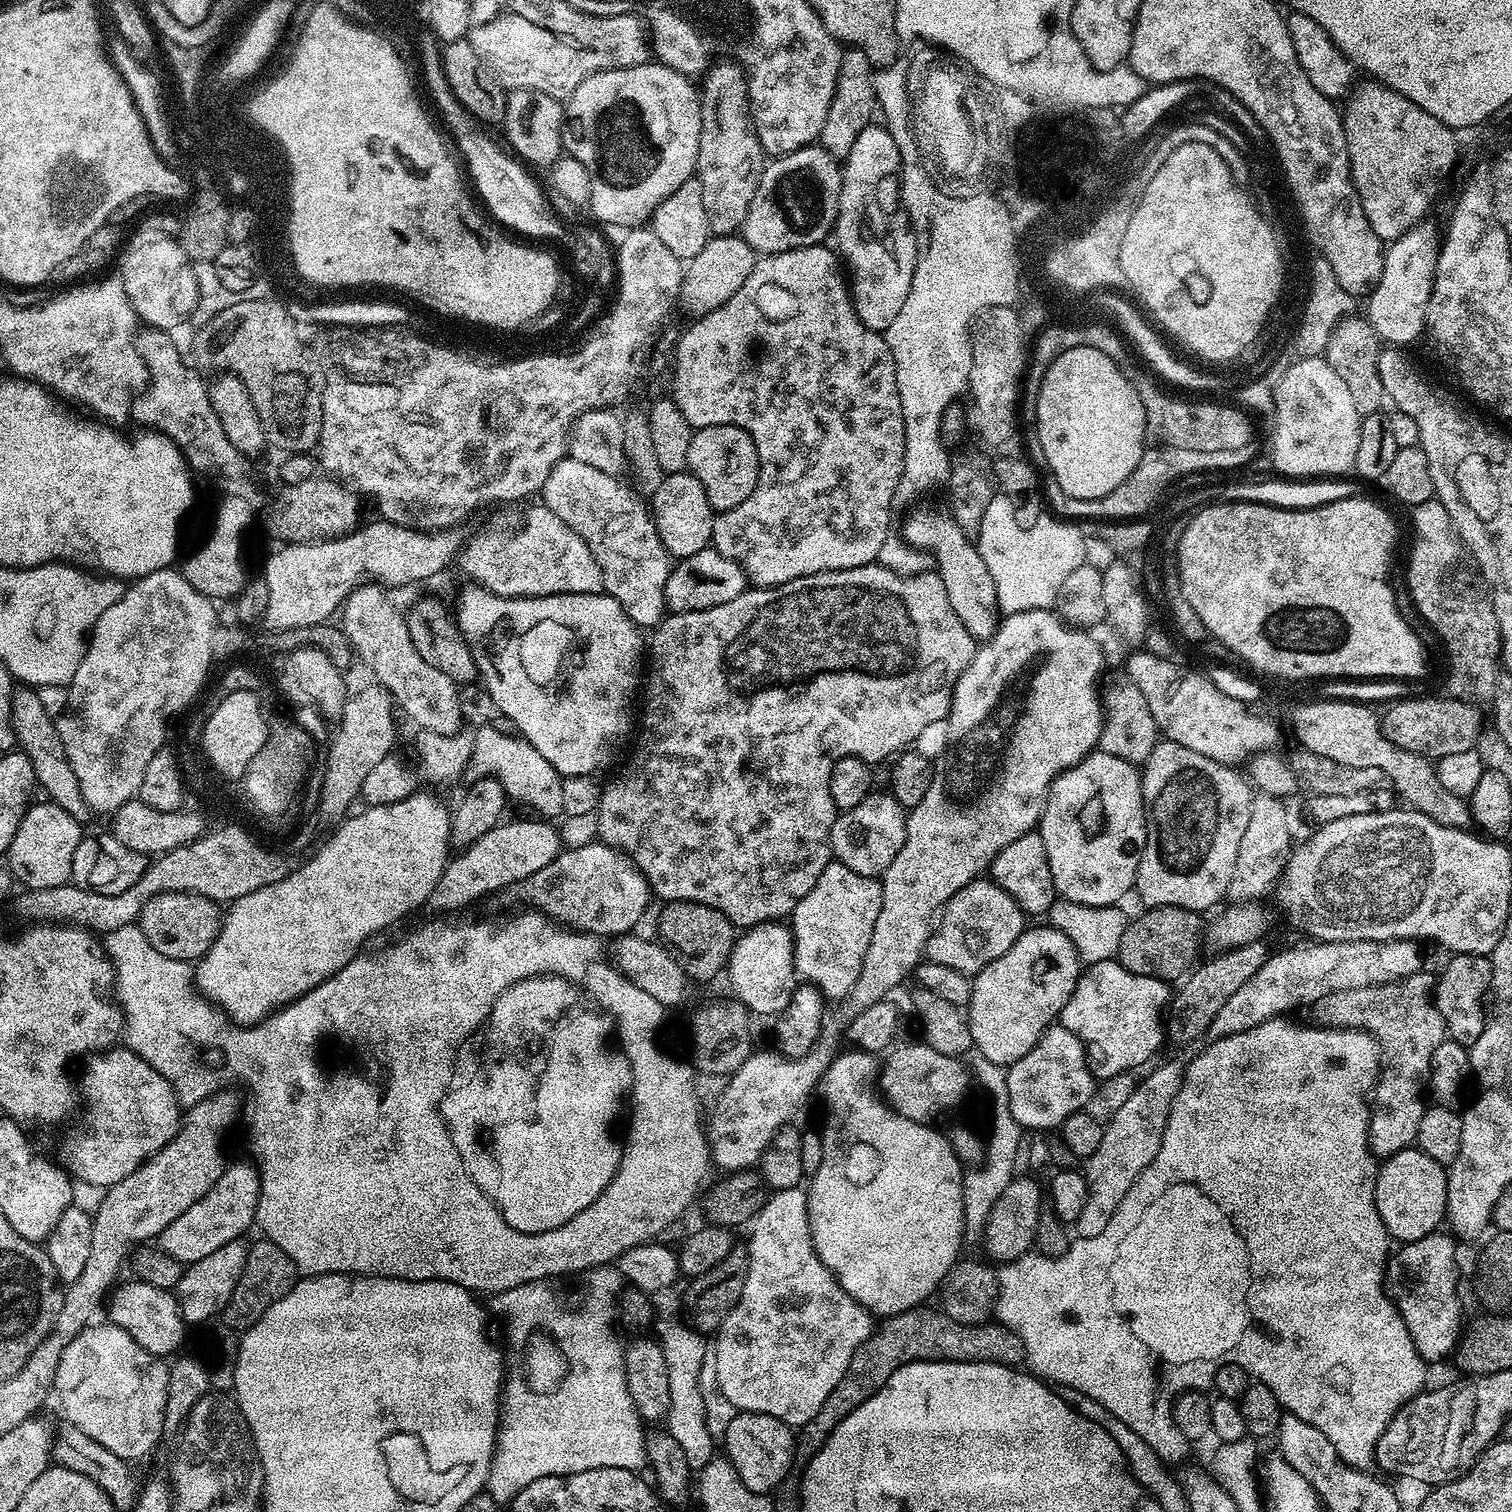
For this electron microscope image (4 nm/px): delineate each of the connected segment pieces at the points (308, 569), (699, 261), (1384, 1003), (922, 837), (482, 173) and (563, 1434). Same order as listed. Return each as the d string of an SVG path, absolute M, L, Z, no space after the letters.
M383 518L357 527L336 539L315 539L311 543L285 543L264 564L262 579L270 586L270 602L262 624L267 631L294 627L315 629L323 620L337 615L344 599L358 582L375 582L397 590L403 584L416 584L436 576L462 551L456 528L424 532L420 528L398 526Z
M713 235L702 246L702 251L694 254L694 258L687 261L684 270L684 281L680 283L679 303L684 303L688 312L693 312L693 317L704 316L710 310L722 306L750 278L750 270L754 270L758 254L744 241L743 235L728 236Z
M1424 974L1408 976L1390 984L1370 985L1364 989L1342 990L1326 994L1310 1007L1311 1019L1326 1028L1358 1028L1375 1036L1380 1046L1380 1074L1376 1078L1374 1095L1370 1100L1368 1118L1368 1148L1373 1156L1387 1158L1409 1147L1418 1134L1418 1122L1426 1107L1426 1085L1432 1075L1434 1050L1446 1039L1444 1019L1436 1008L1434 984Z
M1034 609L1026 610L1024 613L1005 615L997 623L996 633L977 647L974 658L966 666L966 670L962 670L958 682L952 688L952 705L948 711L948 719L946 721L948 741L944 744L944 753L941 754L940 761L935 761L932 769L932 781L929 784L929 789L926 790L925 797L907 813L906 842L902 846L902 850L898 850L898 858L894 858L894 862L890 862L890 866L884 871L884 875L880 880L880 885L882 886L882 910L878 910L878 922L874 922L874 934L870 937L870 947L866 949L866 958L862 962L862 974L858 974L858 982L854 982L850 994L846 994L844 999L833 1007L836 1009L833 1012L831 1009L825 1015L820 1036L817 1038L816 1044L805 1056L788 1057L781 1055L776 1050L771 1050L771 1052L756 1050L753 1051L751 1056L746 1058L746 1062L742 1062L742 1066L738 1066L736 1072L723 1081L724 1089L721 1090L720 1097L717 1098L716 1105L712 1108L712 1117L709 1120L707 1117L706 1120L706 1139L710 1149L711 1163L715 1167L717 1164L724 1171L724 1174L752 1170L759 1165L761 1158L764 1157L764 1151L772 1145L772 1139L783 1128L789 1127L795 1121L792 1119L795 1118L796 1111L811 1096L814 1096L821 1077L824 1076L824 1072L828 1069L832 1059L838 1054L837 1049L841 1047L841 1045L839 1046L840 1040L842 1044L842 1037L847 1033L848 1024L854 1022L854 1018L858 1014L862 1014L862 1010L866 1010L866 1006L874 1006L874 1002L888 1000L890 996L888 992L894 991L907 976L909 979L915 973L917 964L921 963L922 957L925 955L925 953L923 954L924 947L930 944L930 937L934 932L933 921L937 919L938 913L947 904L948 900L954 898L954 894L958 894L958 890L962 890L962 886L966 886L971 880L977 879L981 874L987 873L992 859L1002 850L1006 850L1006 846L1010 846L1010 842L1014 842L1014 838L1022 838L1022 834L1033 831L1039 825L1040 815L1044 813L1044 807L1048 801L1048 791L1052 783L1068 768L1072 768L1078 762L1086 759L1099 745L1100 731L1104 725L1102 688L1100 684L1100 675L1104 672L1104 652L1100 649L1099 642L1091 636L1092 634L1091 631L1083 628L1074 628L1071 624L1064 623L1055 611Z
M452 91L446 92L444 98L450 106L446 106L441 115L443 125L449 130L457 151L460 150L459 155L462 158L464 156L467 173L468 170L470 172L470 174L468 173L469 179L472 178L477 192L487 206L485 209L489 215L492 214L501 227L510 228L508 230L513 233L520 232L526 235L523 236L526 238L558 237L563 232L564 226L559 218L551 212L545 194L537 182L522 168L524 166L484 134L479 121L472 115L468 117L468 120L464 120L464 116L460 116L460 112L467 112L467 110L454 98Z
M603 1264L601 1268L593 1268L587 1273L588 1289L580 1300L580 1308L571 1308L548 1282L523 1284L517 1288L511 1288L505 1292L497 1292L491 1297L492 1308L500 1316L507 1316L508 1328L516 1332L512 1336L512 1344L520 1348L521 1360L516 1365L509 1367L506 1379L502 1385L502 1399L500 1401L500 1427L496 1430L496 1453L492 1456L492 1464L488 1467L487 1495L492 1496L501 1506L507 1505L519 1492L526 1490L530 1482L547 1476L565 1476L566 1474L578 1474L582 1470L594 1470L595 1468L630 1468L640 1470L645 1467L644 1437L645 1429L639 1416L634 1414L630 1390L626 1390L626 1366L624 1365L625 1345L620 1344L616 1332L612 1329L612 1323L618 1320L618 1293L625 1287L626 1281L622 1273L612 1264Z

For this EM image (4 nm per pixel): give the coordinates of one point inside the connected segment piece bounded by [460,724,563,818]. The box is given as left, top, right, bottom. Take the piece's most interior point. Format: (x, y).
(524, 773)

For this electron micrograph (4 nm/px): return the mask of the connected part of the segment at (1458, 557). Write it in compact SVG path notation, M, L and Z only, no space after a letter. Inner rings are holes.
M1433 498L1417 504L1411 512L1414 538L1408 556L1406 582L1419 614L1430 624L1444 644L1448 658L1445 691L1453 699L1475 704L1489 703L1494 692L1494 682L1497 681L1497 674L1500 671L1500 627L1493 612L1491 593L1440 500Z

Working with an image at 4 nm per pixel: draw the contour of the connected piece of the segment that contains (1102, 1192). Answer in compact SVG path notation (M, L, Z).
M1180 1050L1173 1060L1160 1064L1144 1081L1135 1085L1130 1098L1104 1124L1102 1143L1094 1154L1086 1157L1086 1175L1088 1193L1086 1207L1078 1214L1074 1225L1075 1235L1079 1238L1094 1238L1102 1234L1102 1229L1110 1223L1114 1210L1118 1210L1118 1202L1126 1198L1126 1190L1134 1186L1138 1174L1154 1162L1158 1154L1158 1146L1162 1146L1162 1134L1166 1130L1166 1122L1170 1118L1170 1106L1182 1086L1185 1067L1190 1063L1193 1053Z

